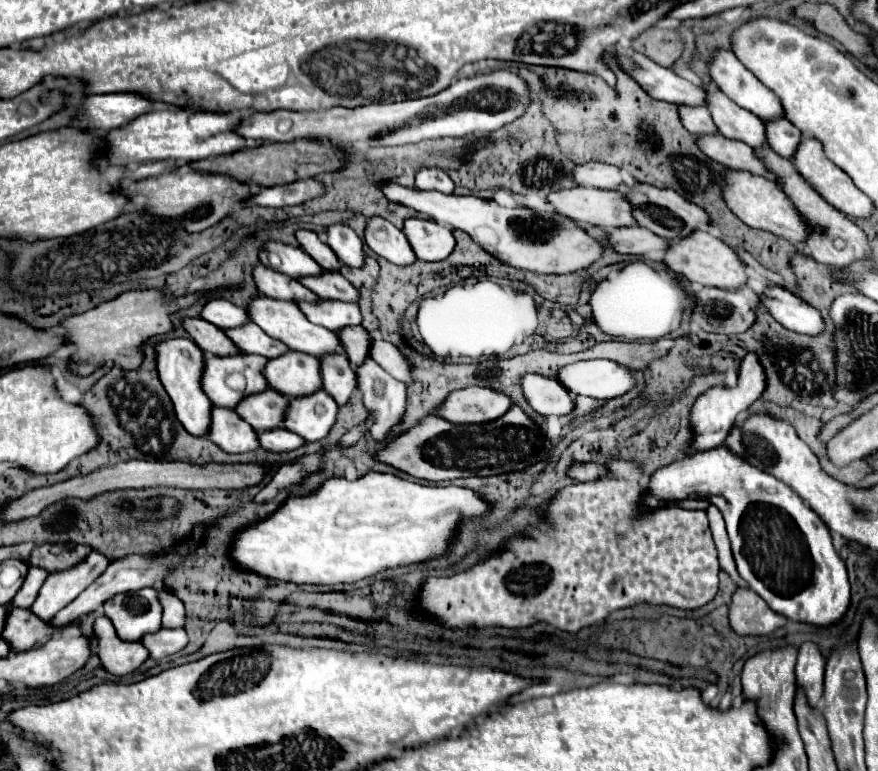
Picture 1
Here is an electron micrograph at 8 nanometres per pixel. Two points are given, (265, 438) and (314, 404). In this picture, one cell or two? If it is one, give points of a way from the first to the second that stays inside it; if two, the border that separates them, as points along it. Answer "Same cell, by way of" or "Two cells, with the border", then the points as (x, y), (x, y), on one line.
Two cells, with the border (284, 428), (286, 430), (290, 430), (290, 432), (293, 432), (294, 434), (298, 434), (298, 436), (301, 436), (307, 442)

